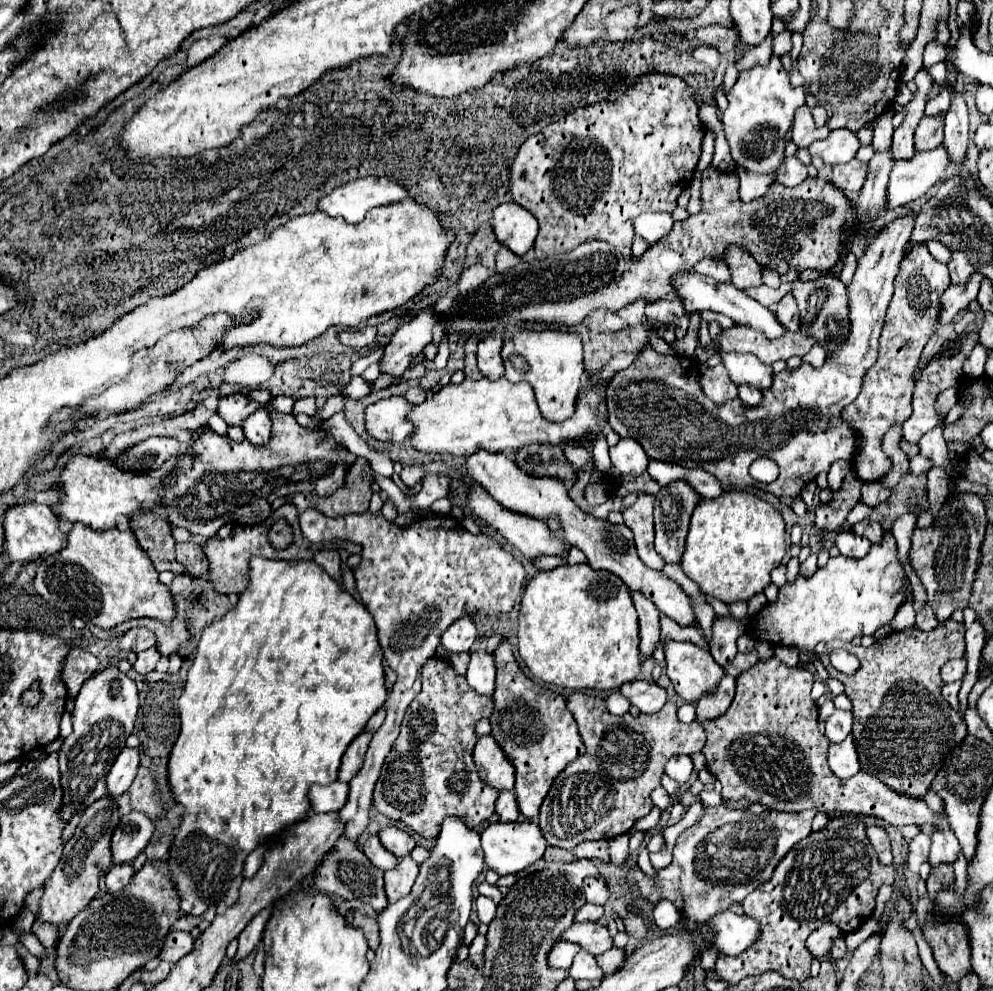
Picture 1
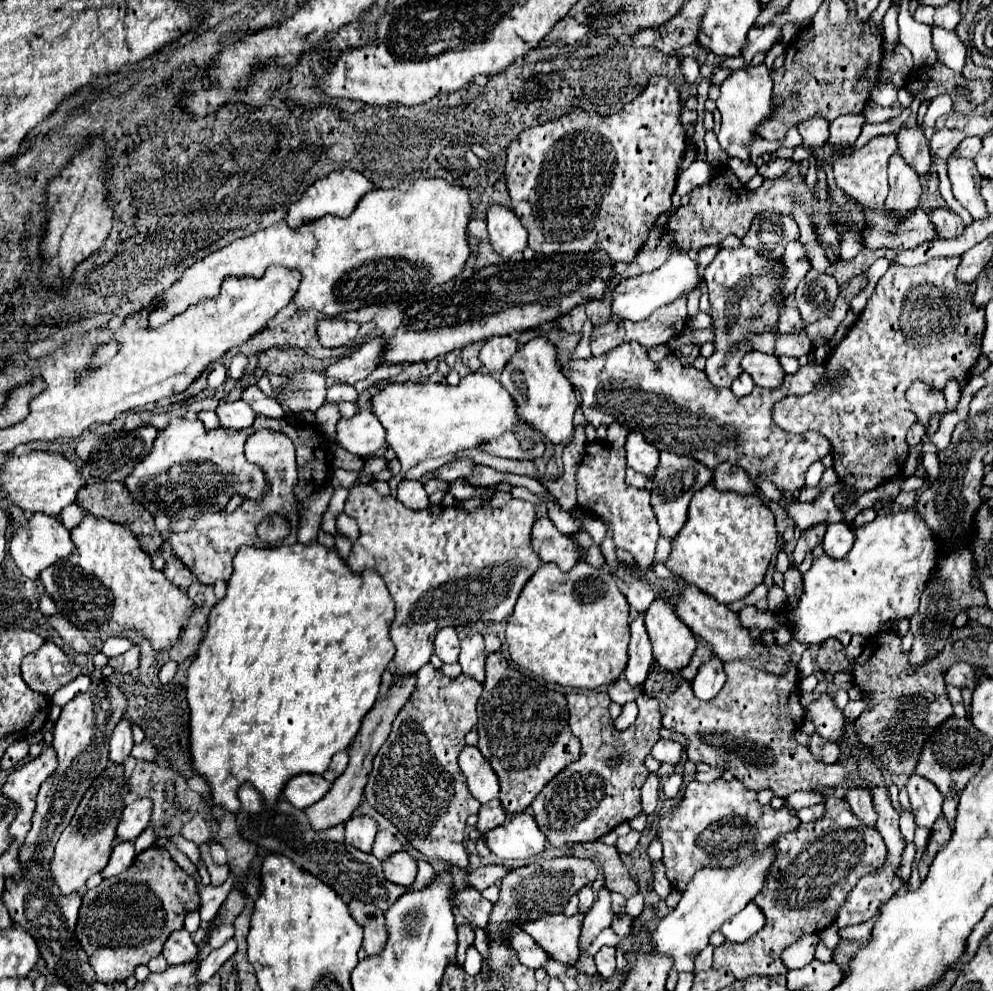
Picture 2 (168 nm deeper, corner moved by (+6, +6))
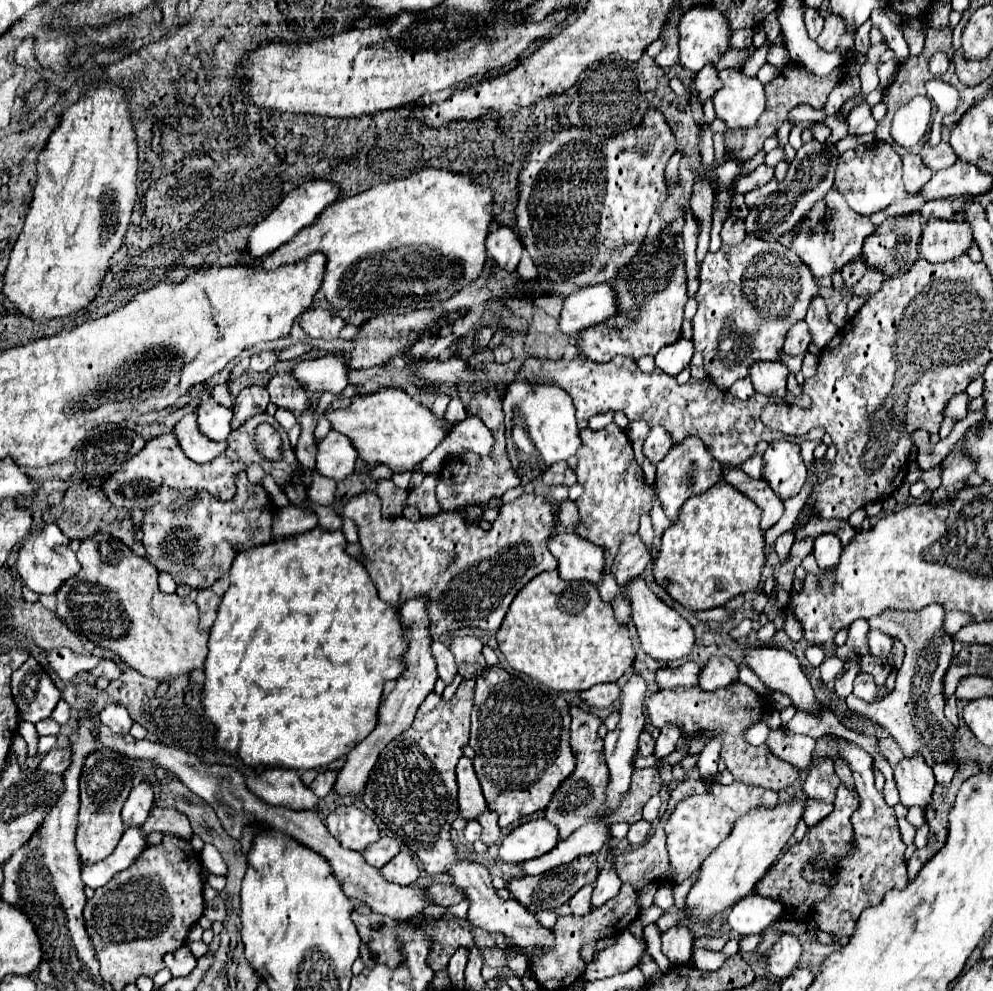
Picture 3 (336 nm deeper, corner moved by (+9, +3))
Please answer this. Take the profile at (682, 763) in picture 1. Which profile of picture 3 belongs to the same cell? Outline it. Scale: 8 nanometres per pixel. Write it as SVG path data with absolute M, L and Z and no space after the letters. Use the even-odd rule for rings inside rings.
M667 724L665 728L661 728L661 734L655 742L655 756L657 758L665 758L669 756L675 748L677 748L677 740L681 738L681 728L675 724Z

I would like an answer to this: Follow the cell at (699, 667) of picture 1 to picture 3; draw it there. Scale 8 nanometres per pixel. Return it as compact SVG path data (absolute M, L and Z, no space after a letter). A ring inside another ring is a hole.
M631 578L625 586L623 592L631 604L631 614L633 614L633 624L637 628L637 634L641 638L643 650L653 656L655 660L679 660L685 658L695 644L695 636L693 636L693 628L691 624L673 608L669 608L665 602L661 602L651 588L645 584L643 578Z

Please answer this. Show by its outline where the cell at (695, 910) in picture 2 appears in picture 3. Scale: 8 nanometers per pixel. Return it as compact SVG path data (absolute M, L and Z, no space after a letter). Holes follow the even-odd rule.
M799 788L791 794L787 802L781 802L775 808L751 808L745 816L741 816L735 822L731 834L719 844L717 852L709 854L707 860L701 864L699 880L685 898L685 908L693 914L693 918L709 920L717 914L723 914L739 898L751 892L751 888L765 876L769 866L777 860L779 852L787 844L787 840L793 836L795 826L803 816L805 802L807 794Z

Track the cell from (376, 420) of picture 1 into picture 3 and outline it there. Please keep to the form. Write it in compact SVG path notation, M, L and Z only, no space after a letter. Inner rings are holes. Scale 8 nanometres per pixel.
M329 432L325 440L317 444L317 460L315 470L327 478L333 478L335 482L345 480L349 474L353 474L357 462L357 454L353 452L353 444L345 440L339 432Z

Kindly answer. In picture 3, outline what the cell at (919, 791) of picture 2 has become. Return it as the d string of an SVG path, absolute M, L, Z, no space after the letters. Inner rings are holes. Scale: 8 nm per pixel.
M921 754L903 756L903 760L899 760L895 766L893 778L901 794L901 804L905 804L907 808L925 808L929 804L935 786L935 776Z

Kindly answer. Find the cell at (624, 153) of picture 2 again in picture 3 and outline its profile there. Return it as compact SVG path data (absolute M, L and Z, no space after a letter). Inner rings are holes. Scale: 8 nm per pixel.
M649 108L645 112L645 118L643 118L643 124L637 126L637 128L627 128L625 134L619 134L615 138L597 138L597 132L593 130L579 130L579 128L569 128L569 130L561 130L561 132L543 132L539 136L539 140L535 140L533 144L529 144L529 150L527 150L527 160L525 160L525 168L521 170L521 176L519 176L519 204L517 204L517 210L515 210L515 216L517 216L517 230L519 230L519 238L525 246L525 250L529 252L529 256L533 258L533 264L537 266L539 274L543 278L549 278L553 282L573 282L577 284L579 288L587 288L587 286L593 286L593 284L601 284L601 282L609 282L613 280L613 276L617 276L619 268L637 252L637 250L619 250L627 244L643 244L645 236L647 236L647 228L649 228L649 222L653 218L653 214L657 212L659 208L659 200L661 200L661 194L667 192L667 186L665 186L665 166L669 162L669 158L675 154L675 136L669 128L669 124L665 122L663 114L655 108Z

